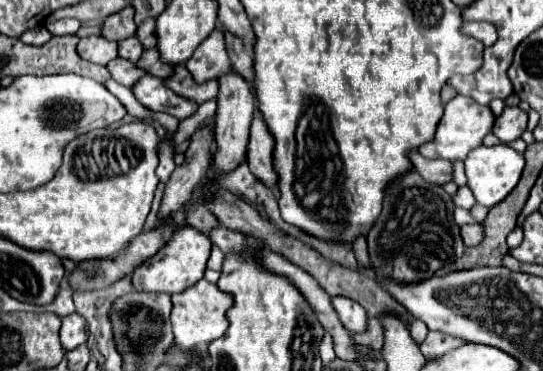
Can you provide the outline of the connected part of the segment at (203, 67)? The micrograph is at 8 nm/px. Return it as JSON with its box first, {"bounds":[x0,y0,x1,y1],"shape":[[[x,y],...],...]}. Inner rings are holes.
{"bounds":[186,27,232,81],"shape":[[[216,27],[204,43],[194,51],[194,55],[186,63],[188,71],[192,71],[196,81],[208,81],[220,75],[228,75],[232,71],[232,63],[226,51],[226,39],[224,31]]]}

